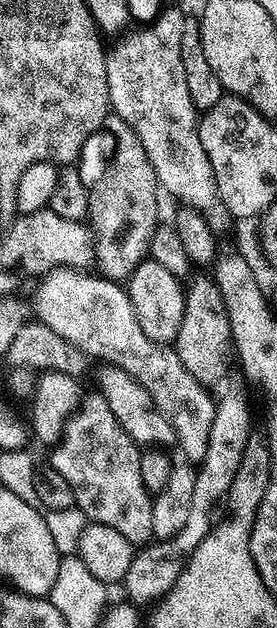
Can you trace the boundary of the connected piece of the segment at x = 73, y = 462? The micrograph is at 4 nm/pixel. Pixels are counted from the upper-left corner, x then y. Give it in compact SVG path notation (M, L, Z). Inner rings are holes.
M93 392L81 397L80 405L60 433L60 441L51 450L50 465L74 488L75 508L84 513L88 522L115 528L136 548L153 541L153 495L142 484L141 447L114 420L114 412L110 412L103 395Z

